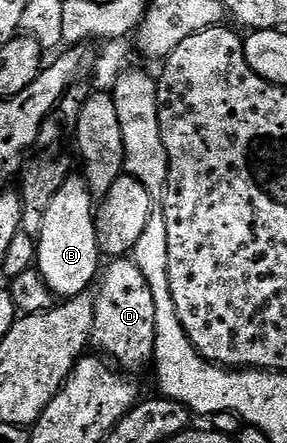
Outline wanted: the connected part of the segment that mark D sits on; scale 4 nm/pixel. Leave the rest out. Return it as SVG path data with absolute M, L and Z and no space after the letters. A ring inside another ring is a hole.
M114 258L107 264L110 265L107 268L105 265L94 296L90 344L98 347L95 349L123 373L135 374L145 368L147 371L154 359L156 346L156 305L152 299L152 286L148 286L144 274L140 274L140 266L136 266L133 259Z

